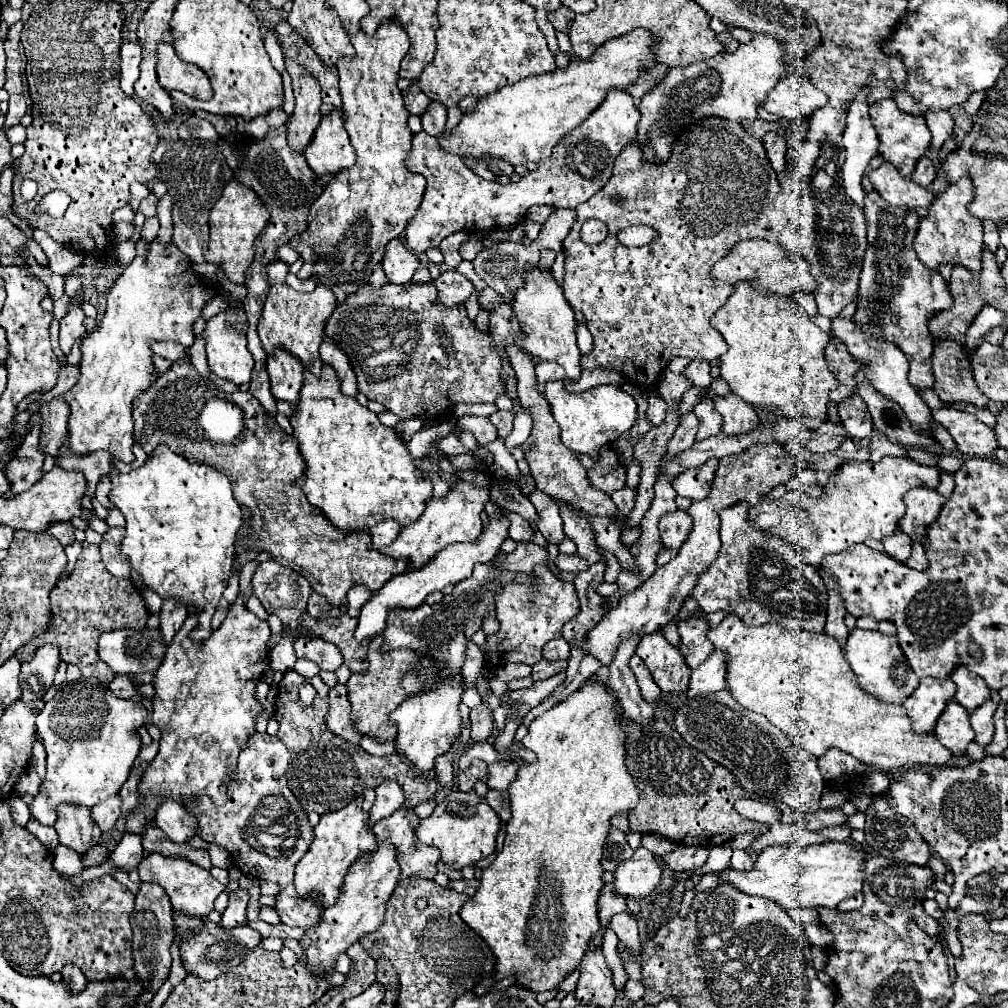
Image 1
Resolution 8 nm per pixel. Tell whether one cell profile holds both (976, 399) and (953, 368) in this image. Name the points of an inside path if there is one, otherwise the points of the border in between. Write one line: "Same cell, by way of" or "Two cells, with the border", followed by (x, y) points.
Same cell, by way of (960, 385)

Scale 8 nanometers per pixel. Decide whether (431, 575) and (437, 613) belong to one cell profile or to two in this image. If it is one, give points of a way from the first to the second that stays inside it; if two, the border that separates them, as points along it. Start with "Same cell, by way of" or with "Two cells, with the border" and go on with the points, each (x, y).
Two cells, with the border (381, 635), (391, 609), (395, 607), (417, 608), (425, 601)

